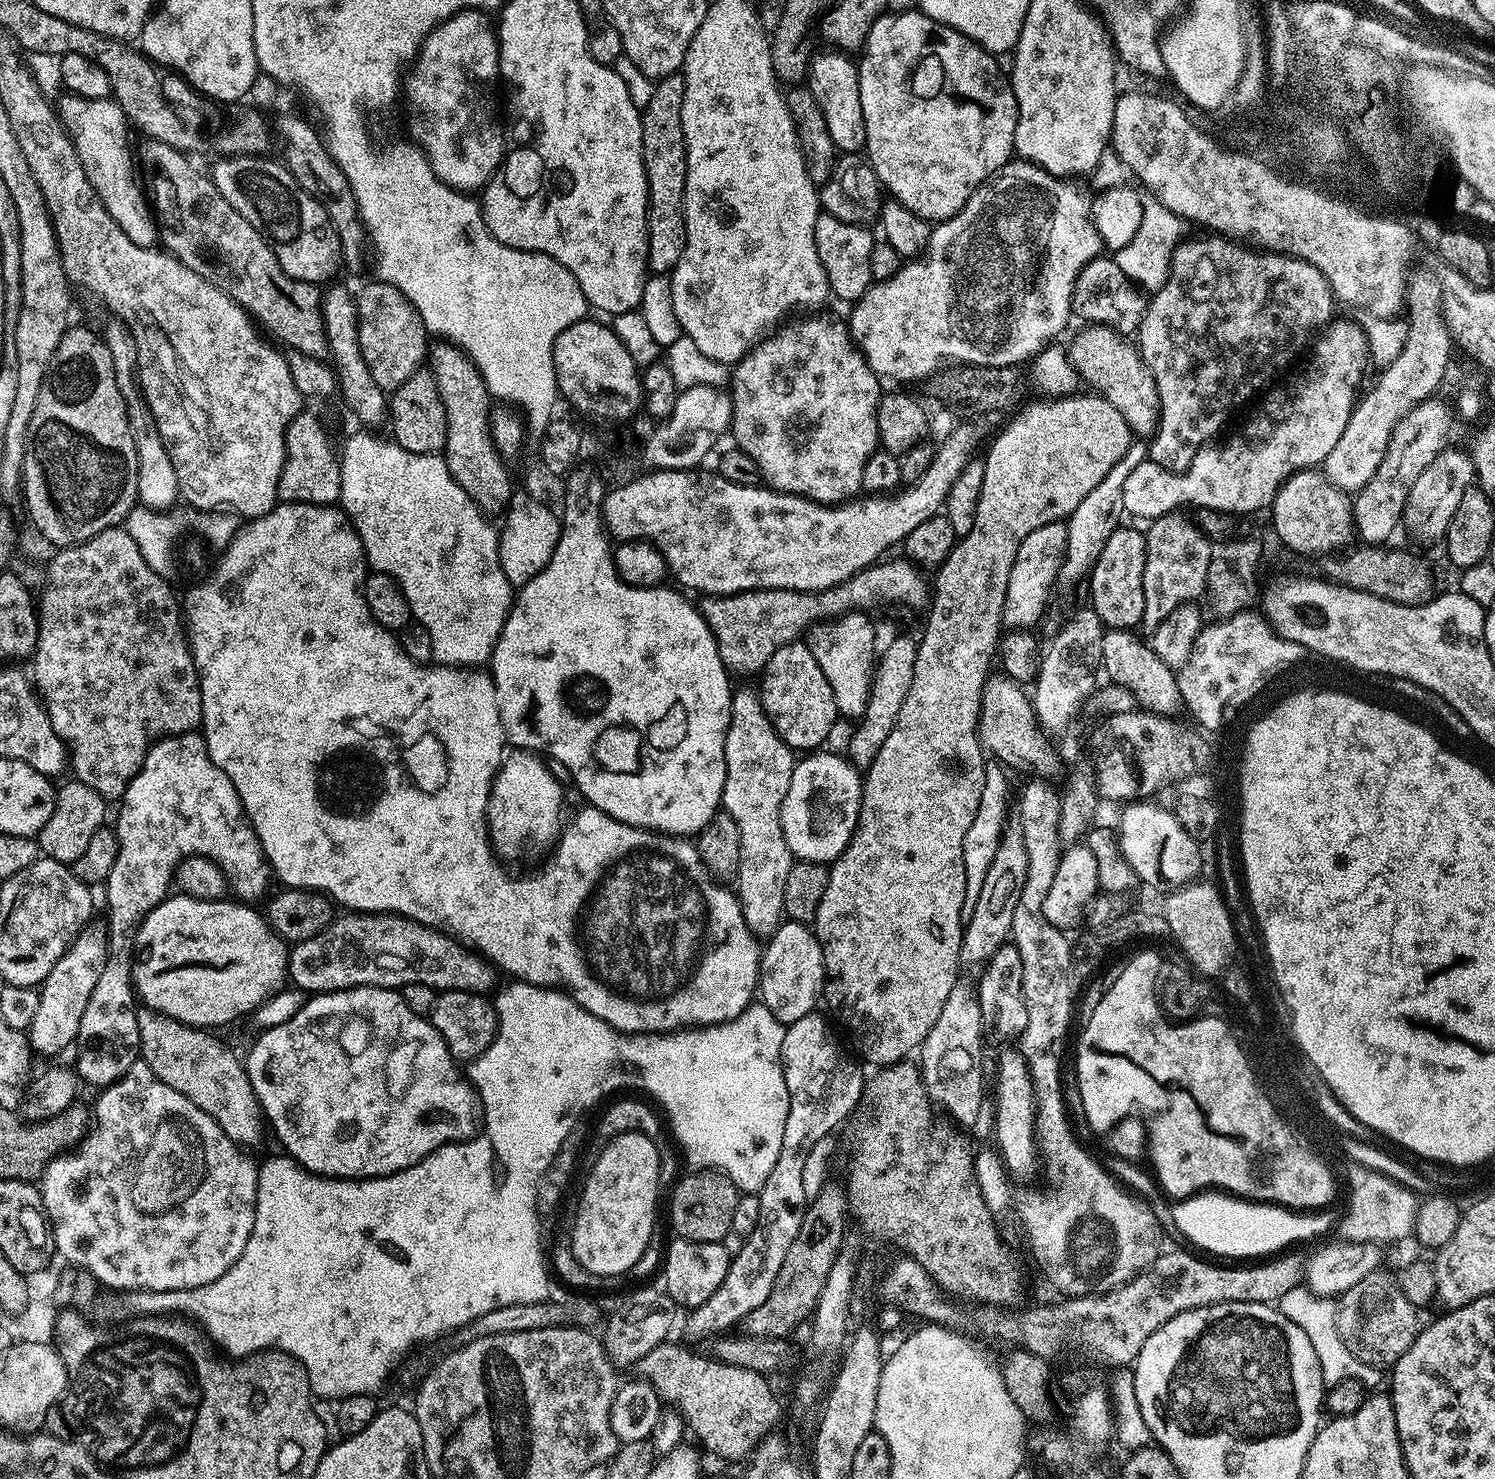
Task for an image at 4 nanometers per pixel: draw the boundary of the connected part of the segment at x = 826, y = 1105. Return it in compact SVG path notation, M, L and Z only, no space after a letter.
M819 1011L811 1012L785 1027L780 1059L787 1094L790 1095L790 1110L787 1111L783 1130L782 1150L778 1152L778 1159L758 1193L761 1207L758 1226L745 1237L741 1253L731 1257L726 1277L718 1290L702 1305L687 1313L684 1332L690 1340L723 1335L765 1302L804 1221L807 1200L802 1181L808 1154L818 1140L831 1135L840 1122L847 1121L861 1098L865 1075L858 1063L846 1056L840 1057L832 1032L821 1014Z

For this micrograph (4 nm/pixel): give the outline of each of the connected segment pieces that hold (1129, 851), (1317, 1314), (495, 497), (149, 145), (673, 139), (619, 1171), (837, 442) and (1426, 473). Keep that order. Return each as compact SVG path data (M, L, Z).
M1132 802L1120 816L1118 839L1120 849L1136 871L1137 881L1165 884L1168 890L1182 888L1197 879L1200 872L1201 845L1178 822L1175 811L1159 808L1154 802Z
M1301 1286L1286 1290L1286 1294L1282 1294L1282 1298L1278 1302L1278 1307L1283 1316L1290 1318L1290 1322L1294 1322L1294 1326L1298 1326L1302 1330L1302 1334L1306 1334L1306 1338L1310 1338L1310 1346L1314 1346L1314 1354L1318 1354L1318 1366L1322 1370L1325 1385L1331 1386L1343 1380L1356 1380L1363 1384L1365 1389L1376 1388L1374 1386L1382 1376L1381 1369L1371 1368L1369 1364L1364 1364L1358 1358L1354 1358L1354 1354L1350 1354L1350 1350L1346 1350L1346 1342L1342 1342L1342 1338L1338 1338L1335 1299L1320 1296L1311 1288Z
M436 342L431 345L426 357L432 377L436 380L442 406L446 410L446 442L443 457L450 474L466 494L476 503L481 512L496 518L507 509L508 500L514 491L508 477L505 457L496 448L492 437L494 398L488 392L486 382L476 364L462 349L451 342Z
M148 140L145 145L141 152L139 149L138 164L142 169L143 179L145 181L148 179L152 183L150 200L154 205L154 219L158 225L158 236L162 244L164 240L163 247L190 270L194 270L194 274L202 274L202 278L218 286L218 290L222 290L231 300L239 304L249 317L258 324L260 322L265 328L263 328L265 333L273 332L281 340L284 348L293 348L302 354L310 354L310 358L315 360L327 361L328 339L320 309L321 289L310 282L290 278L290 274L282 270L274 250L270 250L262 234L258 234L258 230L254 230L254 226L250 226L250 222L246 222L246 218L242 218L242 214L238 214L238 210L234 210L234 206L230 206L226 198L222 198L211 175L204 173L203 176L188 161L191 159L185 153L174 150L174 146L159 144L157 140Z
M683 75L665 76L655 85L649 104L642 109L644 169L648 175L648 266L656 274L671 273L672 269L678 266L678 258L682 258L682 250L686 250L684 187L686 186L688 161L684 159L684 135L682 134L683 97Z
M623 1132L621 1136L615 1136L609 1144L599 1149L596 1161L592 1164L592 1169L588 1172L588 1177L584 1180L584 1189L580 1192L580 1201L576 1204L576 1217L572 1220L572 1240L570 1239L570 1247L574 1258L583 1268L590 1270L599 1276L623 1277L622 1274L631 1273L634 1262L638 1262L638 1258L642 1258L642 1254L646 1250L646 1246L650 1242L650 1234L658 1226L656 1220L656 1203L660 1200L660 1152L656 1149L657 1141L650 1137L644 1136L638 1132Z
M808 316L805 320L796 320L785 328L777 327L771 334L752 345L740 360L737 360L730 372L730 397L732 399L732 421L730 423L730 436L733 436L735 447L741 448L754 462L760 471L760 479L767 487L785 492L791 496L805 496L815 504L835 506L859 497L862 492L862 466L866 466L868 459L875 454L880 444L880 432L876 408L882 397L881 377L876 375L866 362L864 353L856 347L852 339L849 325L832 316Z
M1449 446L1439 452L1434 462L1430 462L1430 466L1426 466L1422 474L1418 474L1404 503L1403 523L1408 523L1409 530L1420 540L1443 541L1447 537L1454 510L1458 510L1462 494L1466 494L1473 483L1476 467L1472 465L1471 455L1467 451L1455 452L1454 448Z

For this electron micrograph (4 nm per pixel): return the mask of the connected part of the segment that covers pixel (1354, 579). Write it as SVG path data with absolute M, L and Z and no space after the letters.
M1360 546L1357 552L1349 551L1344 560L1343 583L1349 588L1386 598L1390 602L1409 604L1415 608L1419 604L1429 604L1438 595L1436 576L1432 568L1420 556L1412 552L1387 552L1384 546Z

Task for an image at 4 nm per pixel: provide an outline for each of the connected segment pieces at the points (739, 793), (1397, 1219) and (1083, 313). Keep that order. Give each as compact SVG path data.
M737 687L732 693L730 726L726 730L726 782L723 811L734 818L740 835L740 857L734 877L734 891L740 901L742 918L757 938L772 936L785 919L783 895L786 876L794 857L782 834L780 803L790 790L794 752L774 730L759 695Z
M1369 1171L1353 1186L1352 1197L1348 1200L1348 1213L1345 1214L1341 1224L1339 1221L1338 1232L1340 1228L1341 1237L1350 1242L1371 1242L1372 1244L1389 1246L1388 1244L1394 1243L1395 1240L1409 1239L1412 1236L1417 1207L1417 1193L1380 1172Z
M1097 258L1091 260L1088 265L1078 274L1078 278L1074 282L1074 294L1072 295L1072 310L1078 317L1084 319L1085 325L1101 324L1107 328L1113 328L1115 332L1132 334L1137 331L1144 317L1144 309L1146 307L1146 296L1143 296L1138 289L1135 288L1133 277L1127 276L1119 269L1112 258Z

